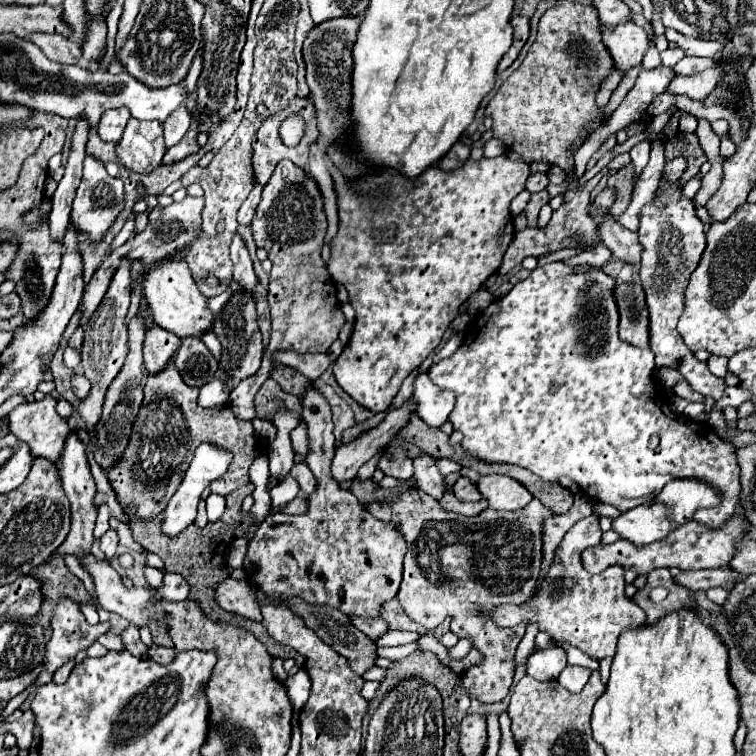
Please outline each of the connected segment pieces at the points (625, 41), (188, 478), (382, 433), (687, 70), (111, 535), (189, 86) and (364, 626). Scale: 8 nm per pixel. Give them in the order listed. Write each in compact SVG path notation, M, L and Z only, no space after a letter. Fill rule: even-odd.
M632 21L614 29L602 27L602 39L606 41L606 47L610 47L614 67L620 71L628 71L630 67L638 65L648 49L646 31Z
M202 443L196 453L194 453L194 459L190 463L190 467L186 469L186 475L184 475L184 481L180 483L178 491L172 495L172 499L168 501L168 507L166 507L166 517L164 517L164 523L162 523L162 531L170 537L182 533L190 523L194 523L196 519L196 507L198 507L198 501L200 501L200 495L202 491L218 477L222 477L230 465L230 459L232 459L232 451L220 447L220 445L214 445L214 443Z
M406 401L400 409L394 409L386 415L386 419L370 429L368 433L364 433L362 437L358 437L356 441L348 443L348 445L340 445L336 449L336 455L332 459L332 467L330 467L330 473L332 477L342 483L342 481L348 481L348 479L354 479L358 469L368 461L372 459L382 447L388 447L398 431L406 425L408 421L408 415L414 411L414 403L412 401Z
M685 56L673 69L677 75L691 76L716 65L717 61L714 58Z
M108 529L108 531L100 537L100 549L106 553L106 559L114 557L116 545L118 545L118 533L116 533L114 529Z
M198 51L193 59L192 67L185 78L185 88L188 94L196 91L197 81L202 71L202 51Z
M354 617L352 623L354 623L370 641L376 641L376 639L380 639L384 633L390 631L390 625L386 625L384 619L362 619L362 617Z

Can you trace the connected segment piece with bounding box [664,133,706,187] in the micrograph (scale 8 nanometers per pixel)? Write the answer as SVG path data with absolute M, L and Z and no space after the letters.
M680 133L680 135L676 135L672 141L666 143L664 153L666 153L666 161L672 161L676 157L686 159L686 169L684 169L682 177L678 179L680 187L684 187L690 179L694 179L700 173L702 163L706 161L706 153L704 153L696 133Z

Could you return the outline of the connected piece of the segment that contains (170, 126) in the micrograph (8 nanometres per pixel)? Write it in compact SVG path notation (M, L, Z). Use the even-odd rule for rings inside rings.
M185 106L173 111L163 123L164 141L167 148L178 143L186 134L191 123L191 117Z

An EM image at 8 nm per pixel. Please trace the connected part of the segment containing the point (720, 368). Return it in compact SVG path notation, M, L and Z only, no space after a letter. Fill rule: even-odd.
M712 355L708 359L708 369L710 369L712 375L724 377L728 373L728 357L724 357L724 355Z

